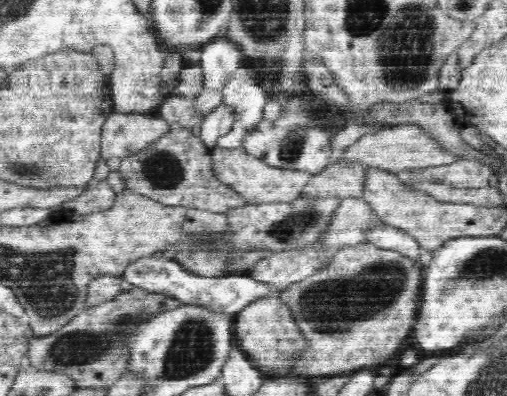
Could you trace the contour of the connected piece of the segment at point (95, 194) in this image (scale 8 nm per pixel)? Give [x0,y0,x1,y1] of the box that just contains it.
[60,182,116,215]

